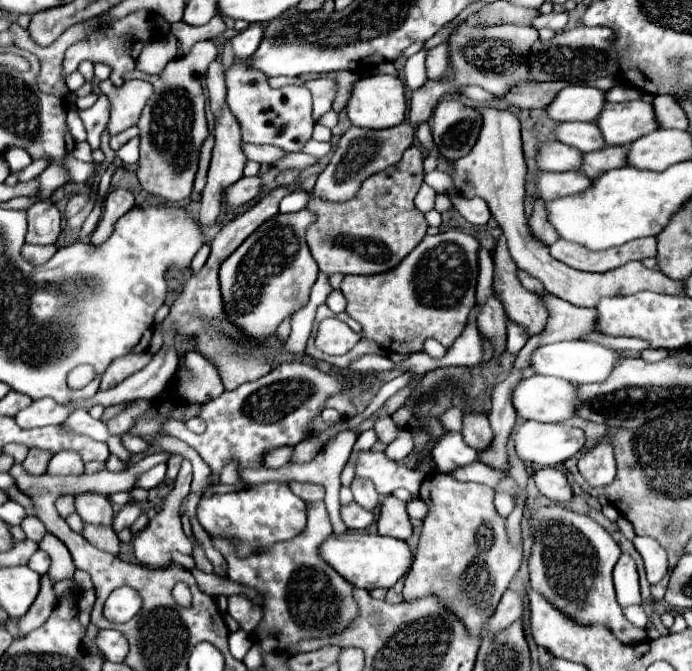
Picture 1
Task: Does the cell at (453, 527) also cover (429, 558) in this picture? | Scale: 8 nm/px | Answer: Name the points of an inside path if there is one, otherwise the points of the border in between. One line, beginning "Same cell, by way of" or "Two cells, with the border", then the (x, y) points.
Same cell, by way of (442, 536)

